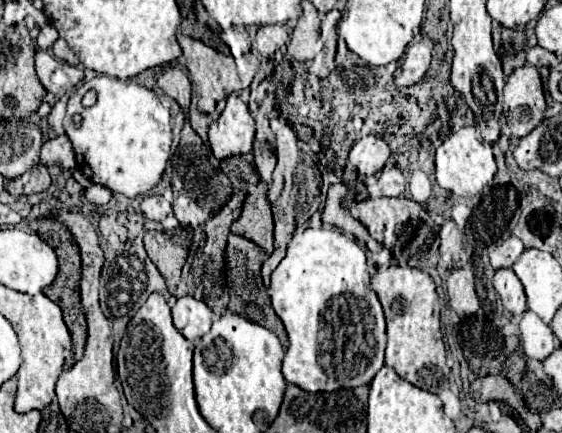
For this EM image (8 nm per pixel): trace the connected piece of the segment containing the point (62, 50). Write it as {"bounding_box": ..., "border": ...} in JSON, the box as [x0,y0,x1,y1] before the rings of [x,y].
{"bounding_box":[51,39,79,67],"border":[[[57,39],[51,49],[53,49],[53,55],[59,57],[61,61],[65,61],[65,63],[69,63],[69,65],[75,65],[75,67],[79,65],[79,57],[69,49],[69,45],[67,45],[65,39]]]}

